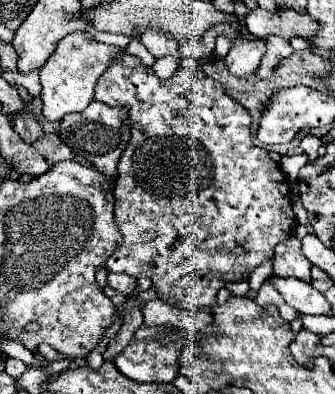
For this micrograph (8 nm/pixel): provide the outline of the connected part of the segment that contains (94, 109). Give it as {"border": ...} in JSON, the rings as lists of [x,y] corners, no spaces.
{"border":[[[92,100],[90,106],[78,114],[66,114],[60,122],[60,138],[78,154],[84,156],[90,164],[94,164],[108,180],[114,184],[116,180],[116,164],[130,140],[128,128],[128,110],[126,108],[112,108],[108,104]]]}

